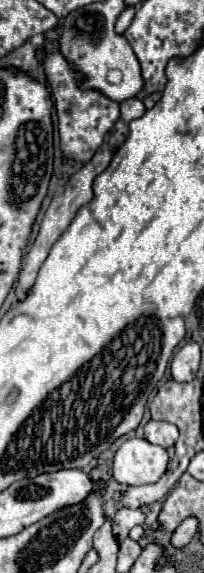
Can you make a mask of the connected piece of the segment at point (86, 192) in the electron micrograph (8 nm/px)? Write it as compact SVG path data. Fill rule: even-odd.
M134 97L134 99L126 99L126 101L122 101L122 103L120 103L120 119L118 119L116 125L112 127L112 131L104 137L102 147L94 153L94 157L92 157L88 163L84 163L84 165L82 165L82 167L70 177L70 181L68 181L64 193L62 193L62 195L56 195L56 197L52 199L50 207L46 209L46 215L44 215L42 223L40 223L40 231L38 231L38 235L36 235L36 239L34 239L34 243L32 243L28 255L26 255L26 263L24 263L22 269L20 269L20 275L18 275L18 287L16 287L16 301L26 299L26 295L30 293L30 289L32 289L32 285L34 285L34 281L36 281L38 269L40 269L42 261L48 257L52 245L54 245L54 243L58 241L58 237L68 229L68 225L70 225L72 219L76 217L78 209L84 207L86 203L90 203L90 199L94 197L94 193L92 193L92 183L94 183L94 179L96 179L96 177L98 177L98 175L110 165L110 159L114 157L114 151L118 149L118 145L124 143L124 139L126 139L126 135L128 135L128 123L130 123L132 119L142 117L144 111L146 111L146 109L144 109L144 103L142 103L140 99L136 99L136 97Z

